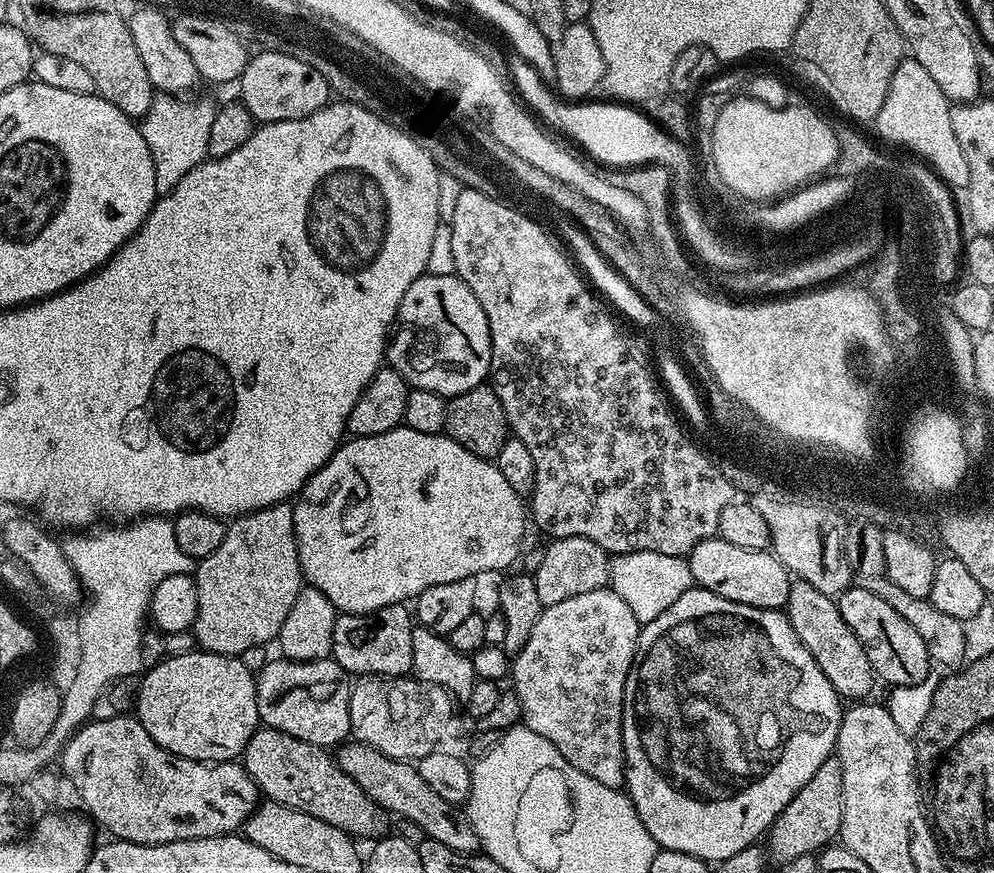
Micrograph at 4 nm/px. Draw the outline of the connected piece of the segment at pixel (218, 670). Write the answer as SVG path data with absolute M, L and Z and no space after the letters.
M195 651L168 656L143 673L134 715L146 734L175 756L235 761L243 757L250 738L261 727L256 677L241 657Z

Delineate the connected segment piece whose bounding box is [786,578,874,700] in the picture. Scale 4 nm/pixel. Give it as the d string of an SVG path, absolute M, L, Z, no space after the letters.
M796 578L792 580L790 586L786 615L794 626L794 634L798 634L806 650L814 654L814 662L818 662L822 674L826 674L834 690L842 698L848 699L849 696L850 699L856 700L859 696L866 695L872 688L872 680L874 681L872 663L857 629L851 628L844 621L844 616L835 602L837 601L831 595L810 586L805 580Z

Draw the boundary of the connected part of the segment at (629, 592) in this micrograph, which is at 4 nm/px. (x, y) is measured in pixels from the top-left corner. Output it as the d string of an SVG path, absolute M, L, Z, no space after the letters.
M653 551L619 553L609 563L609 585L622 602L634 612L642 624L653 621L658 614L673 605L693 585L685 557L657 554Z

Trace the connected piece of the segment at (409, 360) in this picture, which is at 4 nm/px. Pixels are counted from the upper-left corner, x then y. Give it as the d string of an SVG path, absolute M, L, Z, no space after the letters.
M425 274L410 282L386 349L387 363L412 388L451 398L485 383L492 370L490 326L478 298L459 276Z

